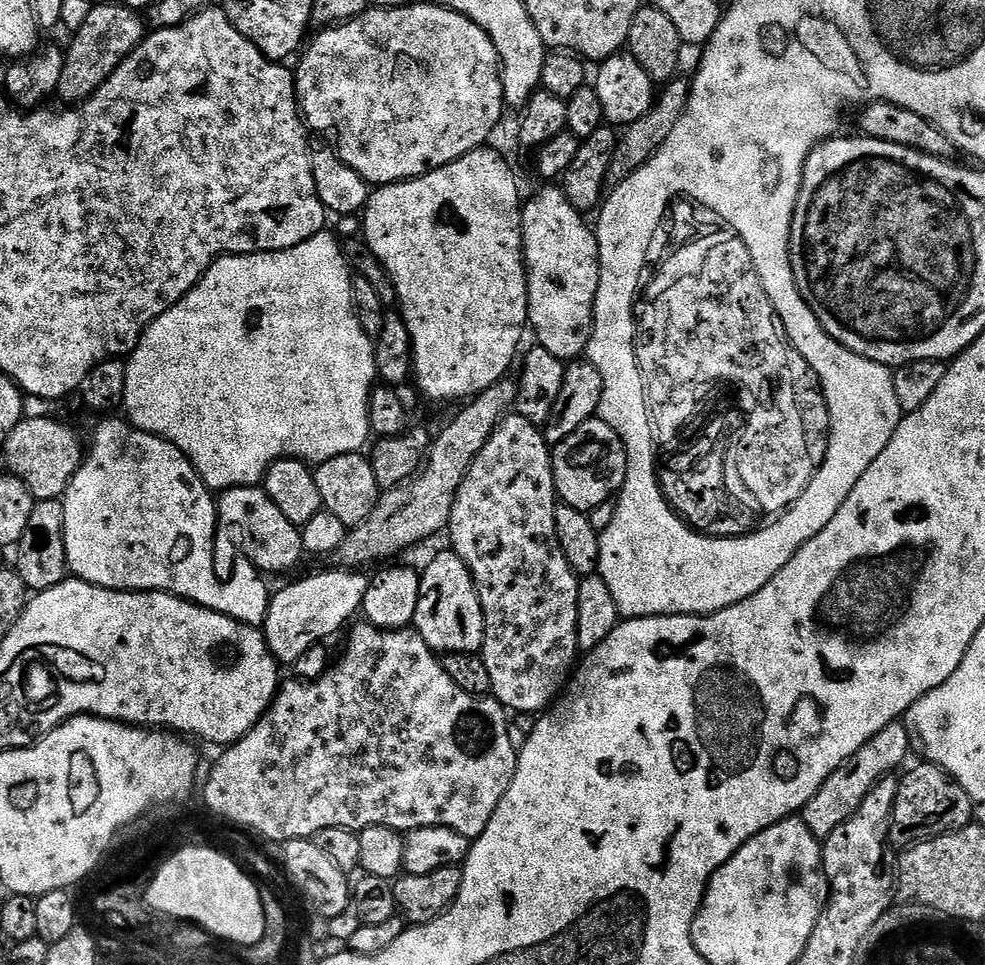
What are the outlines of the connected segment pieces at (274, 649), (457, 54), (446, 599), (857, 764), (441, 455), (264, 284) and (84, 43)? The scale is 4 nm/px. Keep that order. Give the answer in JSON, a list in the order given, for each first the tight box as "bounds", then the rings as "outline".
[{"bounds":[262,574,369,666],"outline":[[[364,574],[344,575],[348,576],[308,576],[305,580],[296,580],[293,584],[286,585],[277,596],[275,593],[269,599],[268,616],[264,620],[262,631],[269,650],[281,665],[292,666],[308,648],[327,641],[326,638],[331,632],[338,631],[344,623],[347,625],[353,619],[351,616],[361,611],[369,577]]]},{"bounds":[294,2,506,186],"outline":[[[414,2],[409,8],[399,8],[398,10],[372,8],[363,12],[361,16],[317,31],[317,33],[316,37],[313,35],[307,41],[306,47],[299,57],[300,65],[294,68],[296,98],[301,117],[313,133],[316,131],[321,132],[324,136],[336,136],[334,147],[342,158],[342,162],[346,162],[346,166],[350,166],[350,170],[357,172],[370,186],[397,184],[403,180],[413,180],[419,176],[425,176],[427,172],[438,170],[442,166],[470,154],[476,148],[485,147],[491,141],[488,139],[491,138],[492,131],[499,126],[500,119],[503,118],[504,112],[506,113],[501,60],[494,42],[487,36],[486,30],[475,25],[470,18],[464,17],[452,9],[444,8],[439,2],[433,2],[433,4]]]},{"bounds":[414,550,484,653],"outline":[[[451,550],[440,552],[425,568],[420,578],[420,597],[414,621],[414,631],[421,636],[433,652],[479,653],[484,641],[484,615],[478,598],[472,571]]]},{"bounds":[802,722,914,842],"outline":[[[897,722],[874,734],[870,742],[863,744],[851,758],[842,762],[842,766],[838,766],[838,770],[834,770],[834,774],[830,774],[830,778],[822,782],[814,798],[810,798],[810,802],[802,810],[802,819],[810,834],[814,834],[821,842],[834,834],[834,830],[838,830],[838,826],[842,826],[842,822],[849,820],[858,810],[858,806],[866,802],[866,794],[874,790],[876,783],[897,771],[895,768],[907,758],[911,744],[914,744],[914,740],[910,735],[909,725]]]},{"bounds":[338,378,516,570],"outline":[[[512,378],[499,380],[479,396],[467,401],[461,407],[464,409],[437,436],[435,433],[426,463],[420,471],[404,484],[381,491],[370,518],[349,531],[338,553],[338,560],[348,567],[345,569],[364,570],[367,564],[372,564],[375,560],[391,561],[388,560],[391,556],[396,556],[439,532],[441,535],[450,522],[450,510],[454,506],[458,486],[462,486],[462,478],[466,478],[466,470],[470,470],[478,450],[486,446],[490,434],[509,415],[515,403],[516,380]]]},{"bounds":[122,230,378,494],"outline":[[[325,230],[314,234],[306,242],[285,252],[249,252],[246,256],[220,257],[178,303],[170,306],[170,310],[144,329],[135,350],[127,357],[126,394],[122,405],[123,411],[128,411],[127,423],[141,432],[161,436],[182,450],[202,482],[213,493],[219,494],[228,488],[255,488],[263,481],[268,467],[279,460],[302,460],[309,466],[315,466],[342,454],[363,453],[369,443],[372,427],[368,417],[368,399],[378,380],[376,346],[373,337],[368,336],[358,322],[356,307],[352,305],[354,272],[349,267],[341,241],[336,241],[330,232]]]},{"bounds":[56,2,146,106],"outline":[[[116,2],[116,4],[97,3],[90,10],[90,15],[86,17],[86,23],[78,26],[78,30],[71,33],[70,39],[72,41],[66,44],[62,78],[58,78],[56,96],[59,99],[64,99],[63,103],[68,106],[75,106],[93,96],[106,82],[106,78],[110,78],[110,74],[114,74],[114,70],[118,70],[120,63],[142,43],[145,35],[146,20],[137,9],[128,8],[123,2]]]}]

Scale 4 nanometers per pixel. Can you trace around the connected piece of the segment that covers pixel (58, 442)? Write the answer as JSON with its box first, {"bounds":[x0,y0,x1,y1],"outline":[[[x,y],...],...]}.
{"bounds":[2,416,86,500],"outline":[[[32,416],[21,420],[18,426],[6,438],[2,446],[4,452],[4,464],[11,475],[16,476],[30,490],[32,499],[38,500],[59,500],[68,490],[68,483],[74,478],[74,474],[80,469],[80,461],[86,455],[85,445],[80,445],[80,440],[64,424],[51,420],[48,416]]]}

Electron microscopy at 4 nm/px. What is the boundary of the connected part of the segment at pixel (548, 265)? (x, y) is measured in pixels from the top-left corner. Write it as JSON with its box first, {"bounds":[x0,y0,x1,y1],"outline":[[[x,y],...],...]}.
{"bounds":[520,186,600,362],"outline":[[[544,186],[537,196],[527,197],[520,217],[528,270],[530,332],[536,335],[539,347],[565,362],[583,357],[588,351],[600,281],[600,242],[584,220],[582,213],[570,206],[560,186]]]}

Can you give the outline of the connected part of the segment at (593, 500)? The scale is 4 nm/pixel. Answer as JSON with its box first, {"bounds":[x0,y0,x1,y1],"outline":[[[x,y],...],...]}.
{"bounds":[551,418,626,513],"outline":[[[598,418],[587,420],[570,438],[551,449],[552,473],[557,497],[563,503],[574,506],[579,512],[590,513],[602,502],[612,500],[626,482],[626,450],[623,442]]]}

